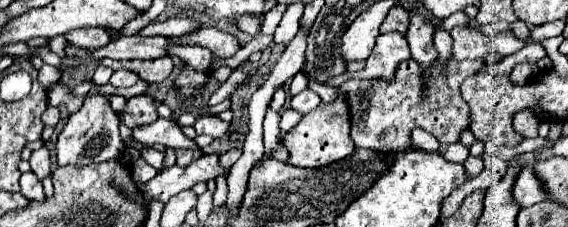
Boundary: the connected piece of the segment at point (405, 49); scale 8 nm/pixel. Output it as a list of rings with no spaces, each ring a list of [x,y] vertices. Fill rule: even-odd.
[[[400,32],[380,34],[378,42],[374,46],[374,54],[370,54],[370,58],[366,60],[364,70],[347,71],[340,76],[330,78],[327,85],[340,87],[350,79],[384,80],[390,84],[396,80],[398,66],[410,58],[412,58],[412,54],[410,54],[410,46],[408,46],[408,40],[404,34],[400,34]]]

